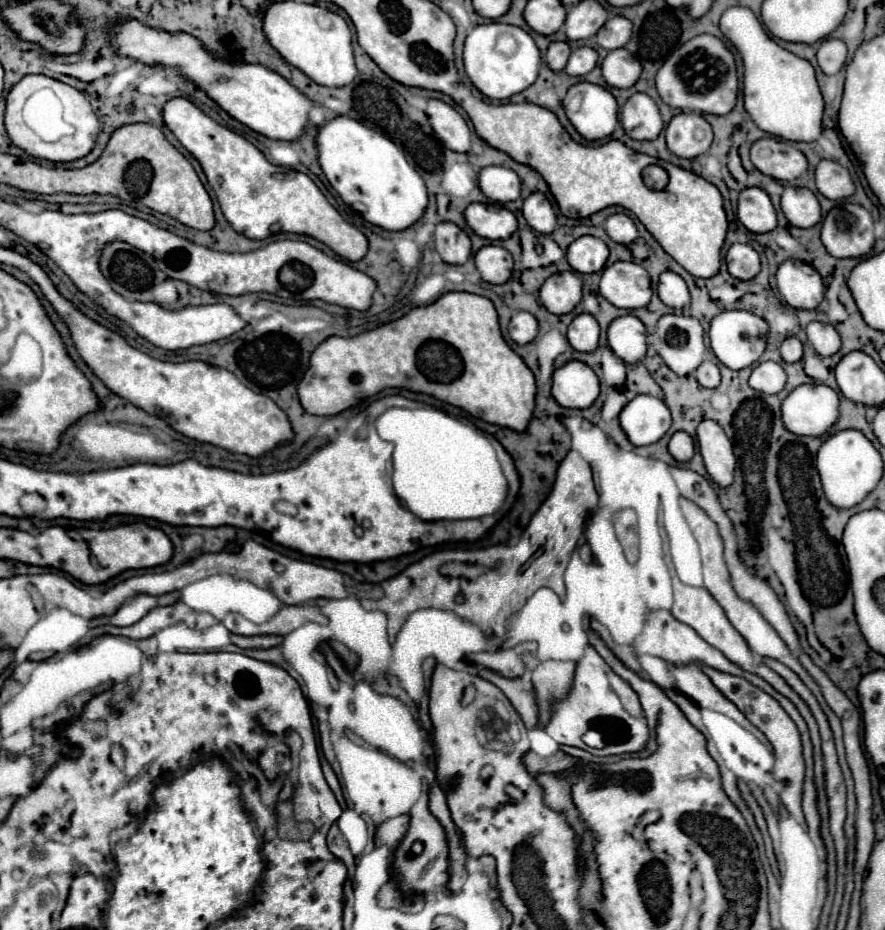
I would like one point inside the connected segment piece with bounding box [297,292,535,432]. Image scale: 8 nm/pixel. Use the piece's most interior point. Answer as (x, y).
(452, 349)

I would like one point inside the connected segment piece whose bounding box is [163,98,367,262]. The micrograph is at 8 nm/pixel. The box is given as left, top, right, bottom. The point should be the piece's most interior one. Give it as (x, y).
(253, 194)

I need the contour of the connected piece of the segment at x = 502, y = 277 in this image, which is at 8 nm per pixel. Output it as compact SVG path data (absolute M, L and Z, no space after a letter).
M489 244L475 254L475 266L485 282L503 284L511 278L513 256L505 248Z

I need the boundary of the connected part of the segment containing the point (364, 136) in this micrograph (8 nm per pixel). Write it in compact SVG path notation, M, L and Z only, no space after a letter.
M339 116L319 130L317 148L319 164L331 186L347 206L361 206L367 222L383 230L399 232L423 216L427 208L427 188L402 146L361 122Z

